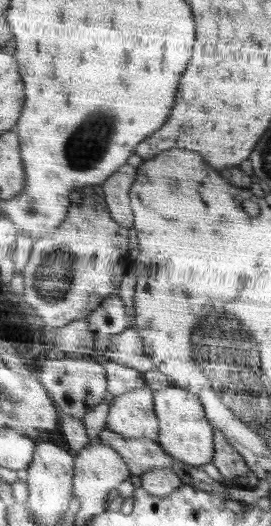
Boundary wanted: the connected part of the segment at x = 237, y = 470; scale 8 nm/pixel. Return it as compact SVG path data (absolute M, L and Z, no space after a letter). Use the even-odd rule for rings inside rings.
M216 428L216 458L212 462L222 473L224 481L235 484L239 476L254 479L255 472L248 465L246 458L229 442L227 435Z

